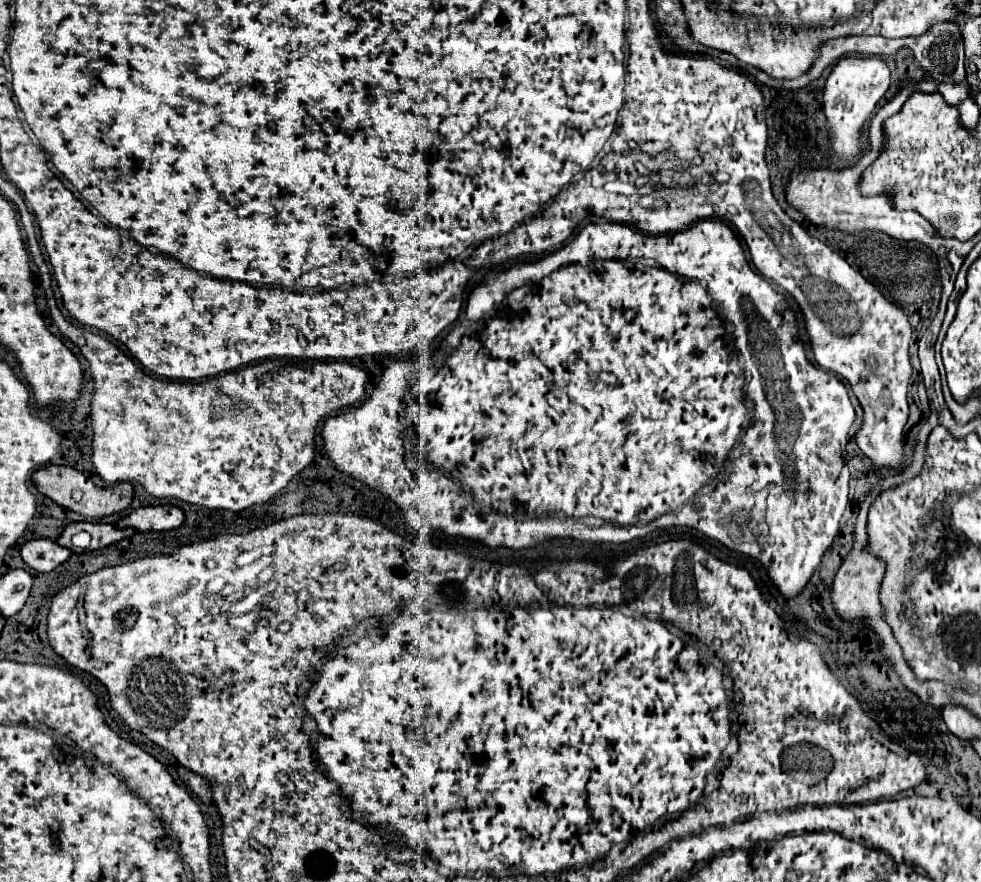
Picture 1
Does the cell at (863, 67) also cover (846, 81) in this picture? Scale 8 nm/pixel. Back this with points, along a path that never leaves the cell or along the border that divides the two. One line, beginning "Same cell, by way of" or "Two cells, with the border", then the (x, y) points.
Same cell, by way of (853, 72)

